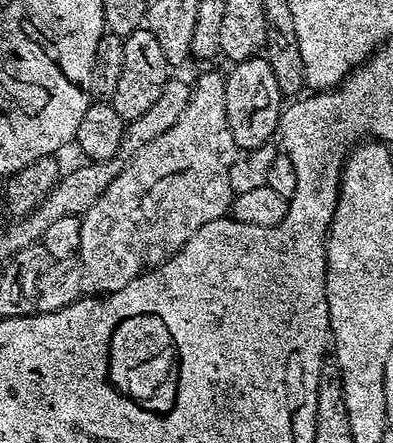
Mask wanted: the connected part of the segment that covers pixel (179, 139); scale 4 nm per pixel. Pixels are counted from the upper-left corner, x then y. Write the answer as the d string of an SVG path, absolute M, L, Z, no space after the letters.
M207 74L199 83L194 83L191 99L174 124L161 132L157 140L145 144L136 154L130 155L126 159L127 163L124 161L120 165L115 179L79 218L77 271L79 289L84 295L106 296L125 288L129 280L144 270L159 266L166 258L173 257L189 240L189 236L197 232L197 228L205 228L205 224L228 213L229 194L221 173L223 142L225 146L223 78Z

